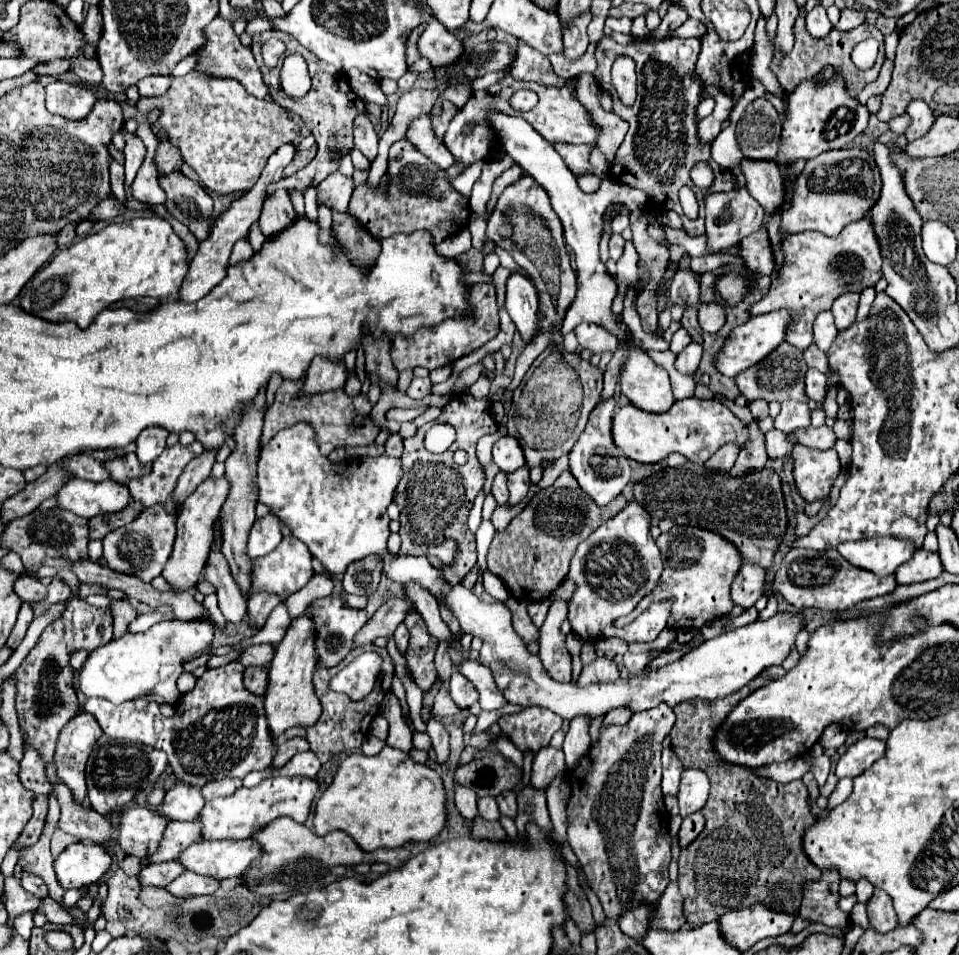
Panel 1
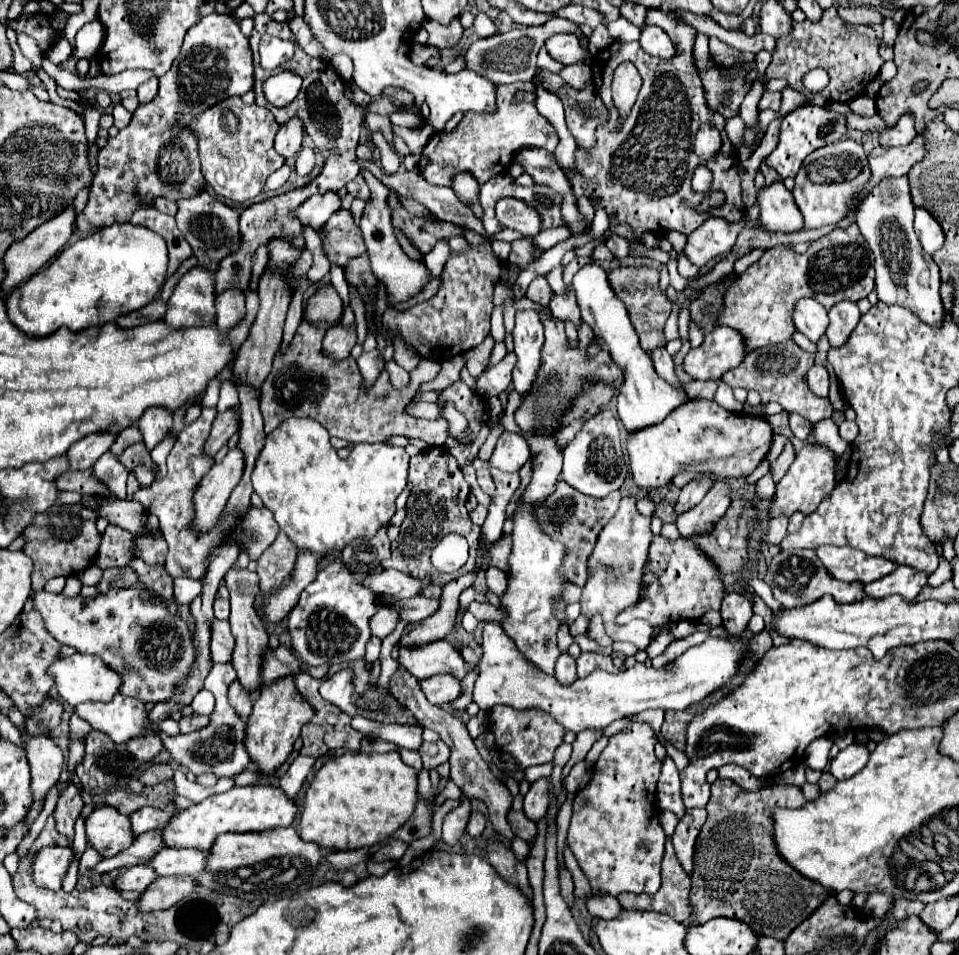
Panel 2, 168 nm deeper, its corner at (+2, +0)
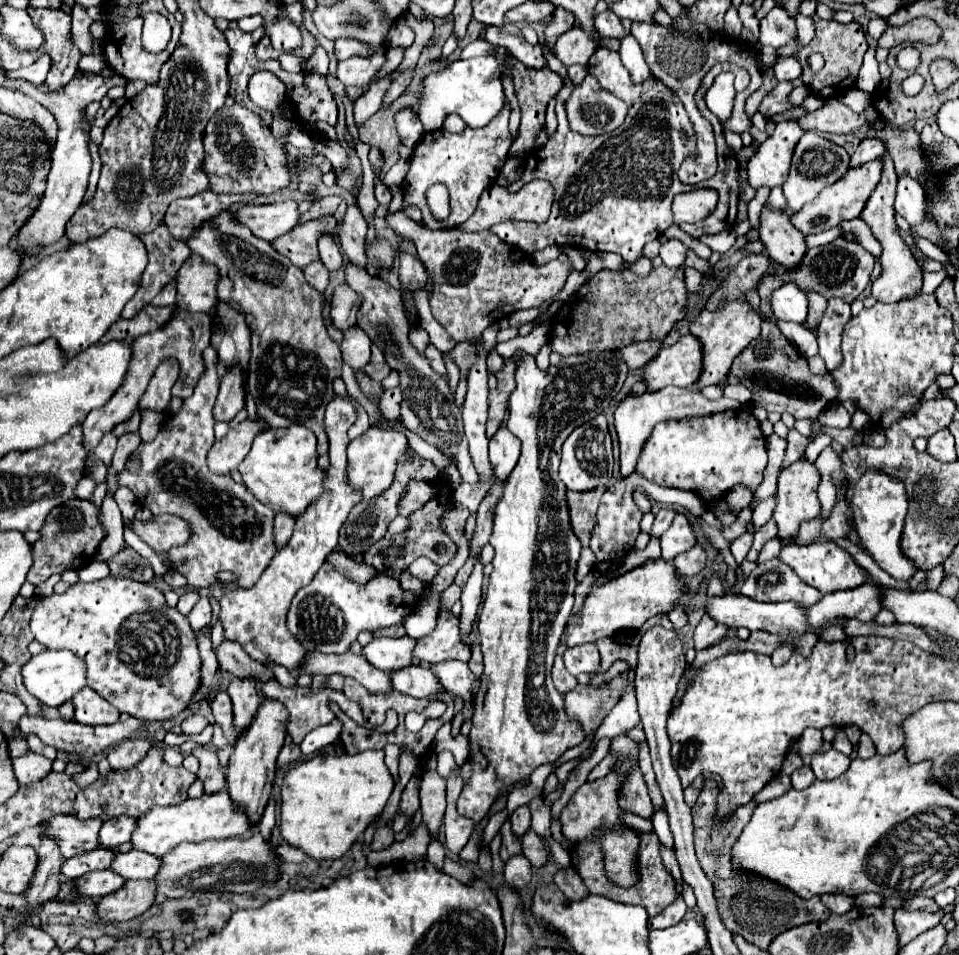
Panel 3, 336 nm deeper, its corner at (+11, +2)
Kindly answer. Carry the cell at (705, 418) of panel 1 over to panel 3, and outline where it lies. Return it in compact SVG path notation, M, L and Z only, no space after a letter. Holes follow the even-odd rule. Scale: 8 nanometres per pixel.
M726 410L706 418L660 422L646 442L636 470L654 484L658 480L658 486L698 492L704 506L712 508L738 484L754 492L762 482L766 462L766 440L758 420L746 410Z

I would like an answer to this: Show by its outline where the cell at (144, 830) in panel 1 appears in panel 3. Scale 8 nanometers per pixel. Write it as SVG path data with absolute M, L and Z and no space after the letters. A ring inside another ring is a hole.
M68 814L52 816L46 824L48 838L56 840L60 846L60 854L64 860L96 850L98 844L98 830L102 826L100 818L94 820L78 820Z

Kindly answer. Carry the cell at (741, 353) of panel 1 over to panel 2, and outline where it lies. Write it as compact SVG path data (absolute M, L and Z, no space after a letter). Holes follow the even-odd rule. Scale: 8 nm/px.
M719 326L705 336L705 342L699 348L689 350L683 368L695 380L717 380L727 370L737 368L747 354L741 332L729 326Z

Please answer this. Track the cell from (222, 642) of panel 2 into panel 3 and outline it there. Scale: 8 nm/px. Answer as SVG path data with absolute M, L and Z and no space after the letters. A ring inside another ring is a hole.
M224 640L220 644L216 656L218 656L220 668L228 670L236 678L252 678L252 680L262 682L262 684L274 678L272 670L268 670L266 666L260 666L246 652L242 652L242 648L238 644L234 644L234 642L226 642Z

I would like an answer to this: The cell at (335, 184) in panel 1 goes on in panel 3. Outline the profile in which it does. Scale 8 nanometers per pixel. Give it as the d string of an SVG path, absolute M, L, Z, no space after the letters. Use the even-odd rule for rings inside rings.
M294 200L278 202L278 204L266 204L266 206L242 206L236 212L232 212L240 224L252 230L256 238L262 240L274 240L282 236L284 232L290 232L300 216L298 216L298 204Z

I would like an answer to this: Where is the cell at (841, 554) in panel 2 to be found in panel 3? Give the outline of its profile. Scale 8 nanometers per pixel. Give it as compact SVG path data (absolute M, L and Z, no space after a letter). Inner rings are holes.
M824 542L824 544L808 544L808 546L784 546L778 554L778 558L788 564L798 576L800 580L804 580L808 586L818 588L822 594L830 594L836 590L850 590L856 588L860 584L866 582L866 578L870 578L870 574L860 568L846 550L842 550L840 546L836 546L834 542Z

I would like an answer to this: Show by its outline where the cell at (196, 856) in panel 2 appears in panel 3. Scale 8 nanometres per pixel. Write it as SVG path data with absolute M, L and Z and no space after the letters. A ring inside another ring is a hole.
M128 850L128 852L116 852L110 870L130 878L154 878L160 868L160 858L140 852L140 850Z

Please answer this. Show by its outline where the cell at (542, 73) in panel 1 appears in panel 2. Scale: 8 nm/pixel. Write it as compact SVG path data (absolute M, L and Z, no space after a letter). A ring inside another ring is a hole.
M545 68L537 70L535 82L561 98L565 106L565 120L567 120L569 132L573 134L581 150L589 150L589 146L597 142L597 136L595 136L597 126L609 118L609 112L603 106L597 88L589 86L585 90L575 90L567 86L559 74L553 74Z

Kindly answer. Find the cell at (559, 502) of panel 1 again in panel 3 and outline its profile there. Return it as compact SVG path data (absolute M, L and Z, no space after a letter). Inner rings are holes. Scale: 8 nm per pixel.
M594 488L592 492L568 492L572 528L582 542L582 548L590 544L590 534L592 534L592 528L596 526L596 510L602 494L604 494L604 488Z

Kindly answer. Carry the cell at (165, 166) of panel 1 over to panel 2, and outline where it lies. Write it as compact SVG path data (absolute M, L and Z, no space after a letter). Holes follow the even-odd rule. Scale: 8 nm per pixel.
M207 14L201 18L199 24L187 30L185 42L181 46L179 56L175 58L169 72L159 78L159 94L149 104L139 104L133 112L131 124L115 138L107 142L105 148L99 150L97 174L89 188L89 200L85 210L77 216L77 228L81 232L93 232L95 228L111 226L115 222L129 222L131 214L137 208L135 192L141 194L143 202L153 204L153 198L163 196L167 200L179 200L195 196L197 190L205 188L205 178L199 168L197 156L197 140L187 128L201 110L225 100L225 96L243 96L245 92L253 90L253 52L249 48L249 40L241 34L239 24L233 22L227 14Z

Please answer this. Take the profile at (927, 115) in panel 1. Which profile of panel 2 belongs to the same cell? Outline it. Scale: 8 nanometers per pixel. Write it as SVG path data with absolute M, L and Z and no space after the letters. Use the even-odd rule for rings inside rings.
M903 114L895 126L881 132L879 142L881 146L905 146L917 136L917 130L913 128L913 114Z

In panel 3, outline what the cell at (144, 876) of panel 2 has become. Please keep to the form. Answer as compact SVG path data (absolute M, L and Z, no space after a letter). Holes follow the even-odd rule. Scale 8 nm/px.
M100 870L100 872L88 872L76 878L72 884L74 884L74 894L98 898L116 892L124 884L124 878L114 874L112 870Z

